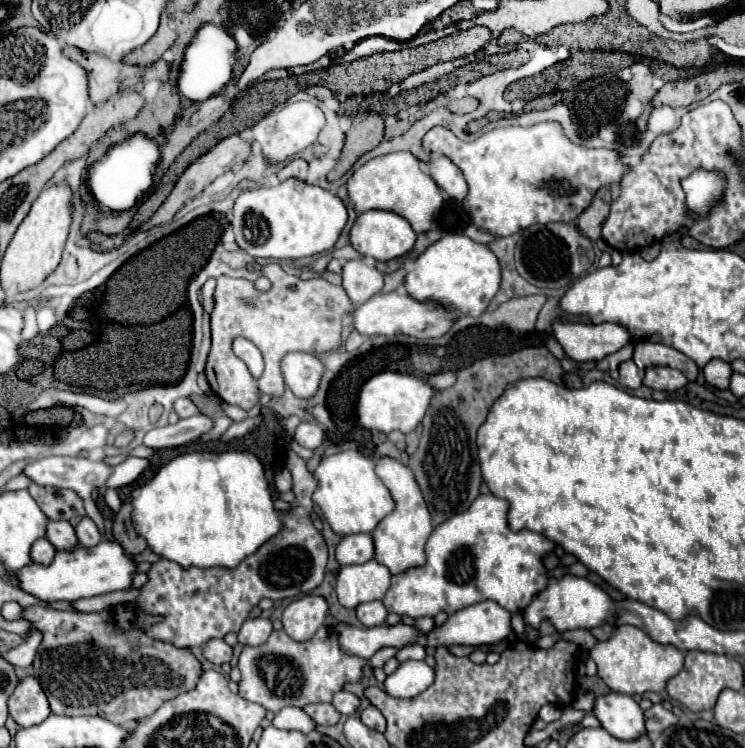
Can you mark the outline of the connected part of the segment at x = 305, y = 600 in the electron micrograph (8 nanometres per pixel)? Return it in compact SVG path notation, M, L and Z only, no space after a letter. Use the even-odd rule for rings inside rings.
M306 595L292 601L282 613L282 627L294 641L308 641L324 625L328 603L320 595Z

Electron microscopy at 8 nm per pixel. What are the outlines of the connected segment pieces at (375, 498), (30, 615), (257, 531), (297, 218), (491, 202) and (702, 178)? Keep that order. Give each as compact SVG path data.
M340 451L330 457L322 457L314 471L318 487L312 493L312 501L320 507L324 521L336 535L372 533L372 529L394 509L394 501L386 485L374 473L374 461L360 451Z
M32 605L22 609L22 619L30 621L32 627L44 633L34 659L34 677L42 685L50 701L50 709L56 715L98 715L116 725L142 721L150 717L164 701L190 691L202 673L198 659L188 649L150 639L136 629L124 631L112 625L106 613L56 611L46 605Z
M224 451L224 453L214 455L210 459L206 459L204 453L184 453L184 455L174 457L172 461L162 465L150 481L146 481L144 485L134 489L134 493L132 493L132 521L134 521L136 533L140 533L140 537L146 539L148 547L156 555L160 555L168 561L176 561L182 569L188 569L188 567L226 567L226 569L234 569L244 557L252 555L264 541L274 537L282 527L282 521L278 519L278 511L274 509L274 501L272 501L272 495L270 495L270 489L268 489L268 481L266 481L264 471L262 471L262 463L248 451Z
M286 179L276 187L254 187L238 195L230 227L236 243L252 257L300 259L334 247L340 231L346 225L346 207L342 201L318 187L300 179Z
M544 121L532 127L498 127L470 143L456 137L450 129L432 127L424 135L422 147L426 151L430 149L432 153L444 153L462 171L468 185L468 195L462 199L460 205L470 215L472 225L496 237L514 235L518 233L518 229L526 229L534 223L574 223L574 219L592 203L596 189L604 185L618 185L622 175L628 171L616 151L576 145L568 141L562 125L556 121Z
M694 169L684 181L680 181L680 185L686 195L688 213L708 217L712 207L724 199L726 177L716 169Z

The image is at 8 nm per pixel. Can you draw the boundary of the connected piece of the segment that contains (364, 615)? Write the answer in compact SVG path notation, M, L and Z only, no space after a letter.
M370 601L370 603L360 603L356 607L356 617L360 619L362 625L366 627L374 627L374 625L380 625L384 623L386 619L386 609L382 605L382 601Z

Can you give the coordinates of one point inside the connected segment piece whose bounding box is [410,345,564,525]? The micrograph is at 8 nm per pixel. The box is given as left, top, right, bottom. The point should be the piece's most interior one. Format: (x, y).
(446, 465)

